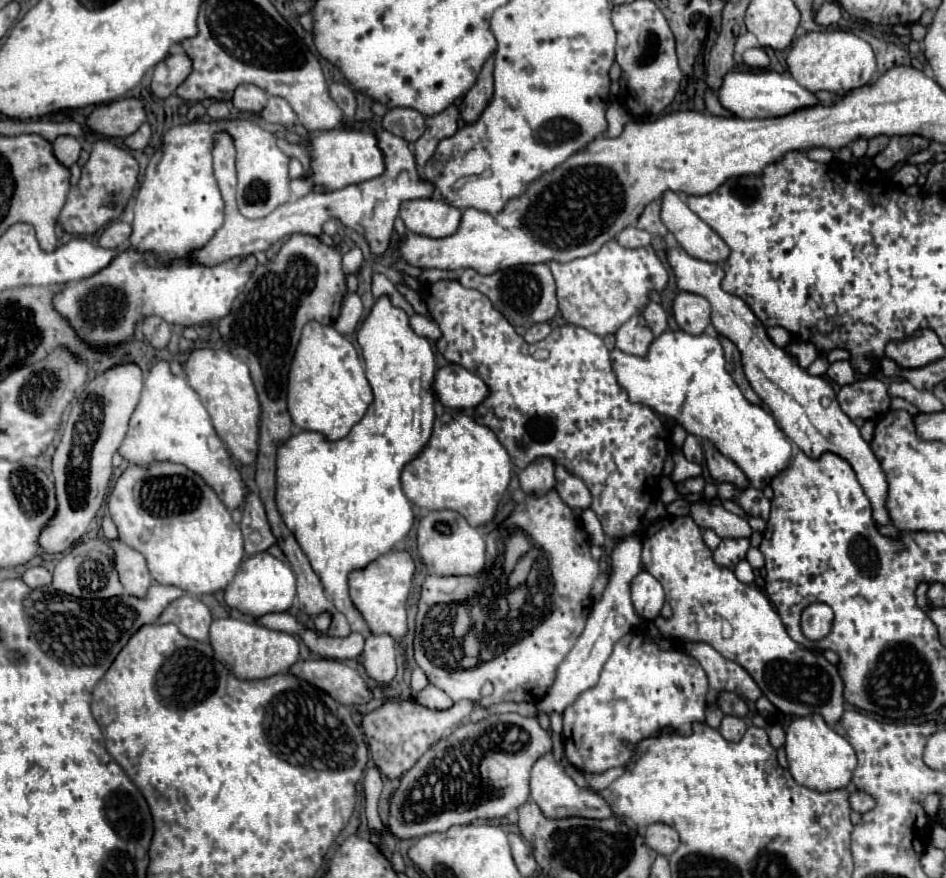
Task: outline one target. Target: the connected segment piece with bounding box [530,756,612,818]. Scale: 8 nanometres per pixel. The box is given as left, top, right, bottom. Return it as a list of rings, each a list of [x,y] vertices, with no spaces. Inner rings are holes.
[[[542,756],[542,758],[538,758],[534,762],[532,774],[530,774],[530,798],[550,818],[578,816],[580,810],[586,810],[586,808],[604,808],[604,818],[610,818],[612,816],[612,808],[606,804],[606,800],[598,792],[594,792],[590,788],[578,786],[552,756]]]

